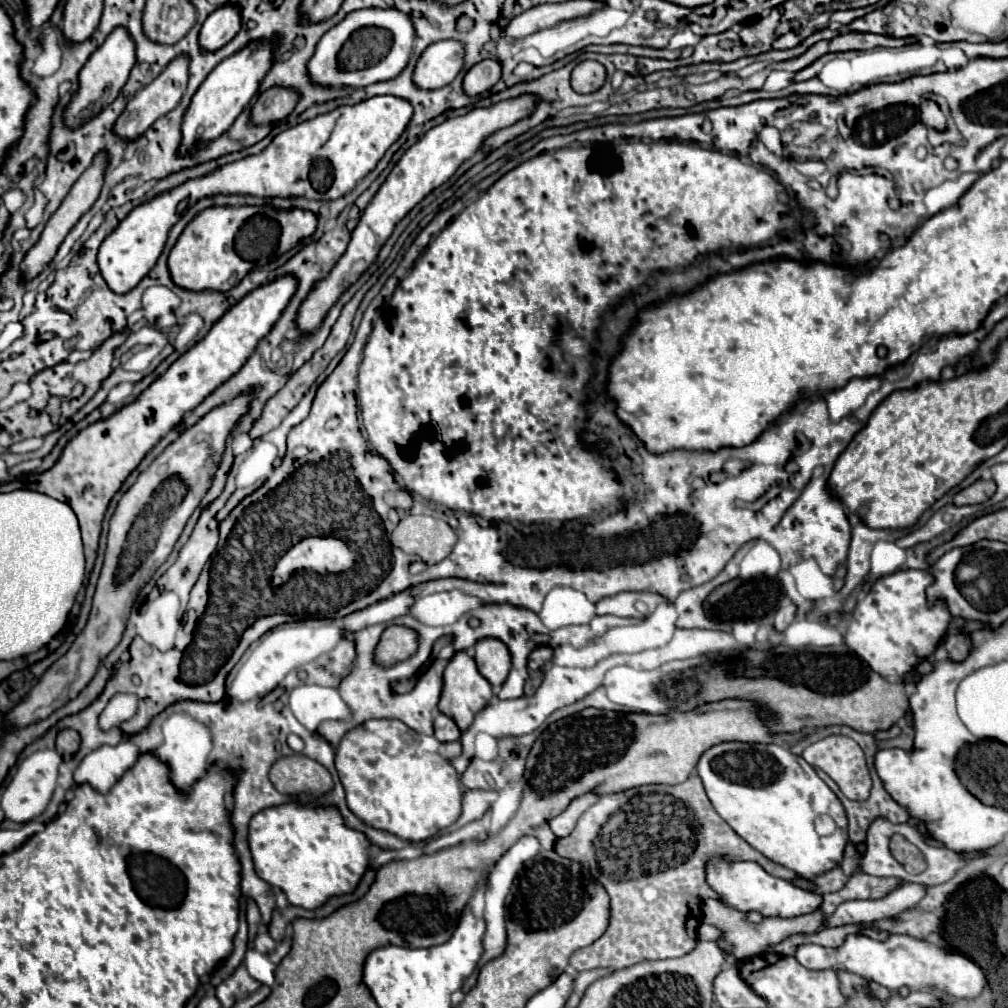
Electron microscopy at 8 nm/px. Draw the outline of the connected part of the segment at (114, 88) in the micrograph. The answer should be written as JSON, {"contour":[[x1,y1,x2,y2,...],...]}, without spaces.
{"contour":[[116,28,106,38,106,42,102,46,98,46,96,52,92,52,88,62,80,70,80,74,78,74,78,90,74,92,70,104,64,110,66,128,74,130,74,128,82,126,84,122,88,122,90,118,98,116,106,106,110,106,116,100,116,96,120,94,122,86,126,84,134,62,136,62,134,42,130,40,130,36,128,36,128,32,124,28]]}

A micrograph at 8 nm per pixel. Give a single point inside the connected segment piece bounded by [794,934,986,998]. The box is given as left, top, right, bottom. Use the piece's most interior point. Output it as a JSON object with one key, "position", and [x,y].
{"position":[898,961]}

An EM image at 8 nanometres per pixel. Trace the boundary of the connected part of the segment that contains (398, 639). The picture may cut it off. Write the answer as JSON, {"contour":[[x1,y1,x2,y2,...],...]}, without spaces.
{"contour":[[392,624,384,630,374,650,374,662,390,668,398,662,408,660,416,652,418,652,418,634,408,626]]}

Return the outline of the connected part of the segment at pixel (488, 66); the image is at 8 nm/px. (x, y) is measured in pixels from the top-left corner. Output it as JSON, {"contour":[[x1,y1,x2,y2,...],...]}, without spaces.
{"contour":[[482,60,474,64,462,82,466,96,480,96,500,80,500,64,496,60]]}

